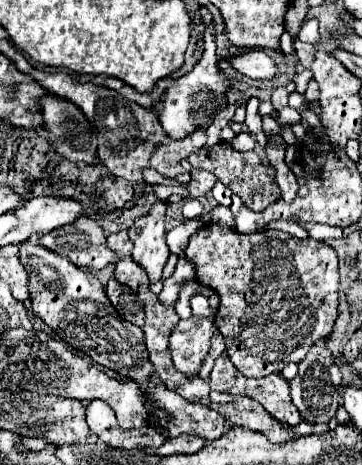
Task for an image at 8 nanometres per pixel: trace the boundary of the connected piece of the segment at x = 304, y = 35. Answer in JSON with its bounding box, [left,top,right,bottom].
[298,18,320,44]

